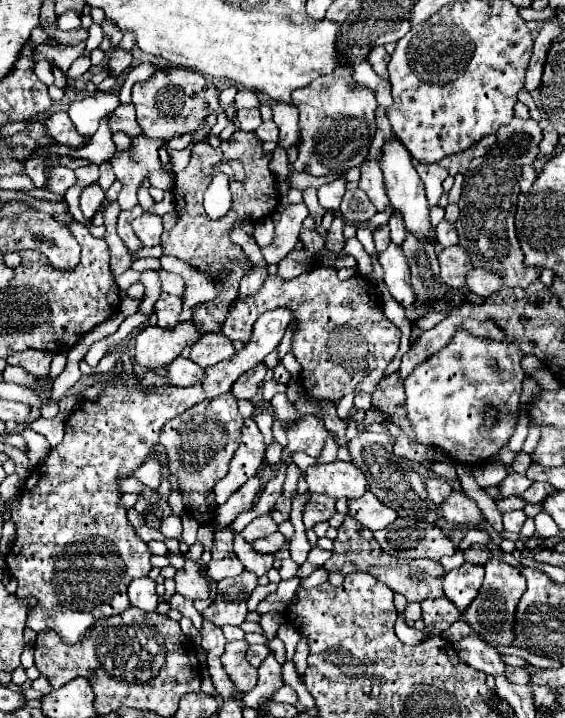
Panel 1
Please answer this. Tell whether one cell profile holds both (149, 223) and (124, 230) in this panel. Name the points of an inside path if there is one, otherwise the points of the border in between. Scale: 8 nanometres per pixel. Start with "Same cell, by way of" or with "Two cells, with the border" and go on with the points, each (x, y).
Two cells, with the border (143, 247), (143, 243), (137, 238), (133, 230), (132, 223), (135, 218), (145, 213)

